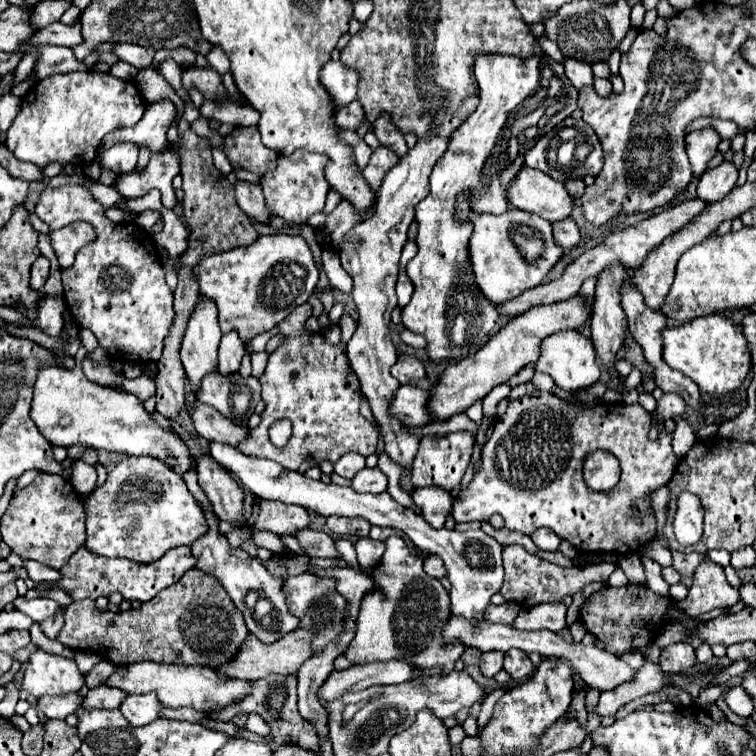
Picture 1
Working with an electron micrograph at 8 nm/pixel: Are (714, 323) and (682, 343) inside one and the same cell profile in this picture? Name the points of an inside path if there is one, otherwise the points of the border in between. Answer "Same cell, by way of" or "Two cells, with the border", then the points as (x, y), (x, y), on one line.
Same cell, by way of (710, 343)

